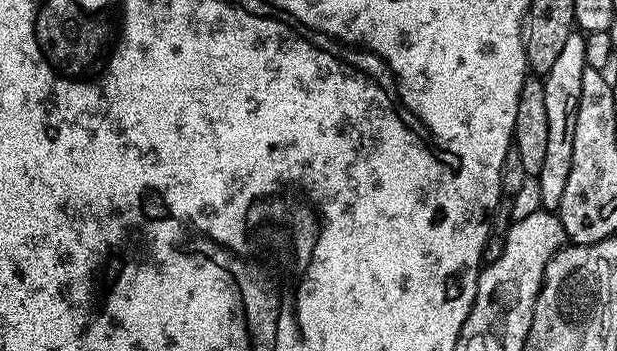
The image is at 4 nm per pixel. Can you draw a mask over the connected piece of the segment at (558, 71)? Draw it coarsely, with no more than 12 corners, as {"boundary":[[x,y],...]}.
{"boundary":[[573,33],[542,76],[549,145],[537,176],[558,208],[573,169],[585,38]]}

